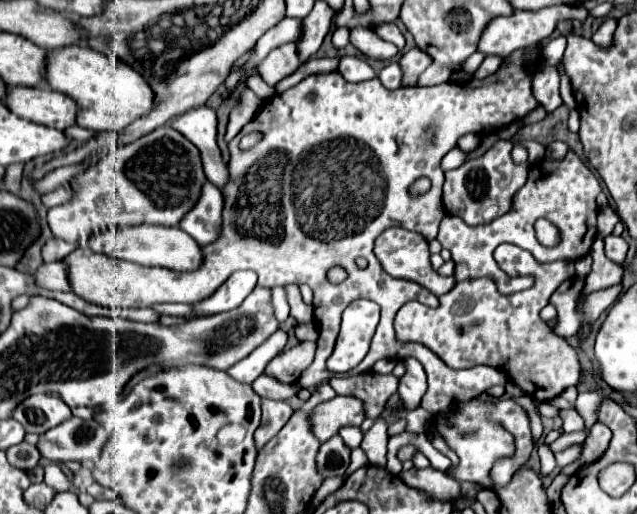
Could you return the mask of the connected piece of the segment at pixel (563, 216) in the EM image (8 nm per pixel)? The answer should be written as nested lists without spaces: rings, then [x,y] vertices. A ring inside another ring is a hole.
[[[571,151],[563,163],[547,163],[547,171],[543,163],[537,163],[531,167],[531,175],[527,183],[515,193],[513,205],[507,215],[479,227],[471,227],[463,223],[459,217],[445,215],[439,225],[437,241],[443,249],[449,249],[455,261],[455,279],[475,279],[475,277],[491,277],[499,289],[499,293],[509,295],[523,291],[533,285],[533,277],[509,277],[505,271],[501,271],[493,259],[493,251],[499,243],[513,243],[519,247],[529,247],[529,253],[535,255],[539,263],[551,263],[559,259],[575,261],[589,253],[591,243],[595,241],[597,233],[597,203],[595,197],[602,192],[596,174],[583,165],[583,161]],[[539,217],[545,217],[559,229],[559,245],[545,247],[535,237],[535,221]]]

